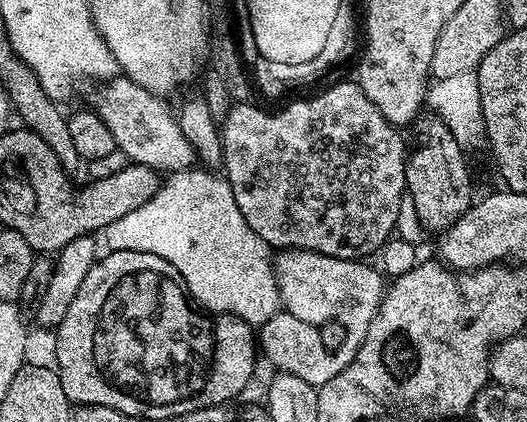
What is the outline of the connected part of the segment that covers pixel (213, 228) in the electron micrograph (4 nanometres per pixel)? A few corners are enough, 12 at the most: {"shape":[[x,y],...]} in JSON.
{"shape":[[192,166],[103,229],[155,254],[202,308],[265,324],[270,245],[233,188]]}

